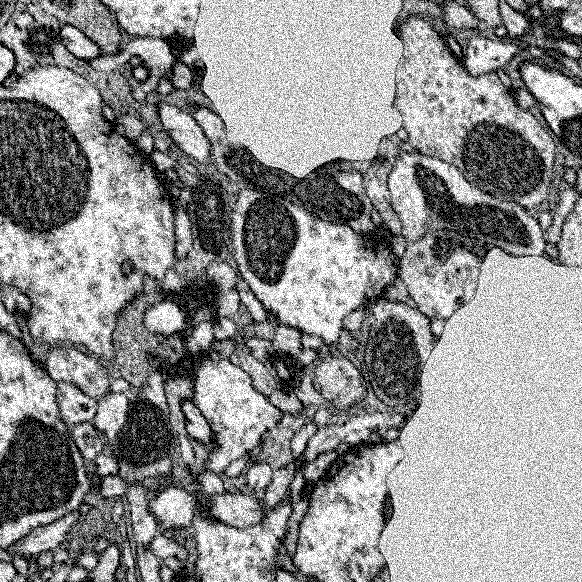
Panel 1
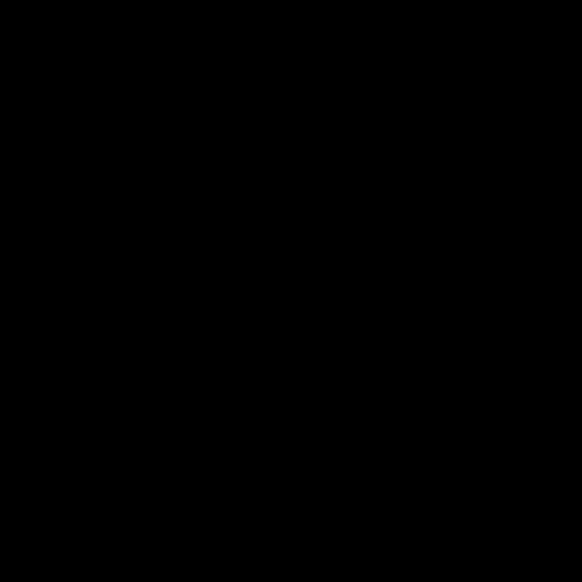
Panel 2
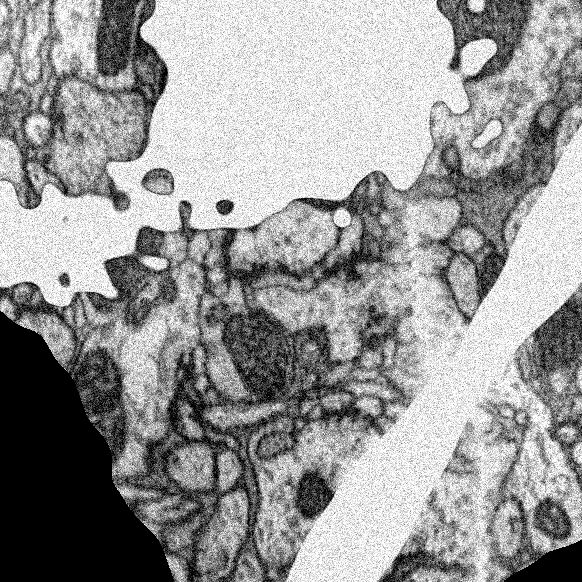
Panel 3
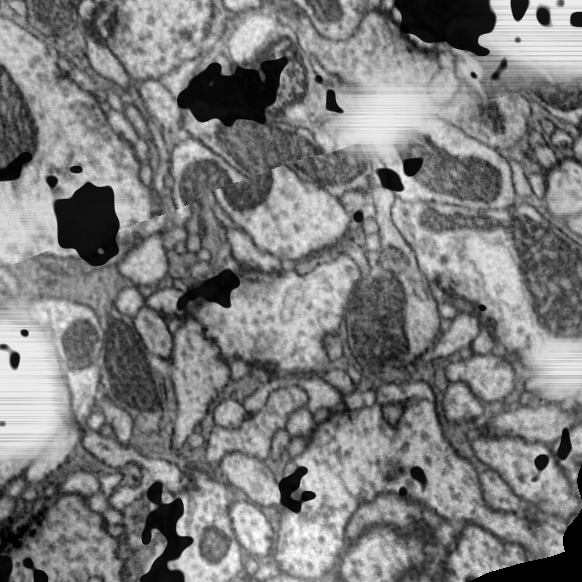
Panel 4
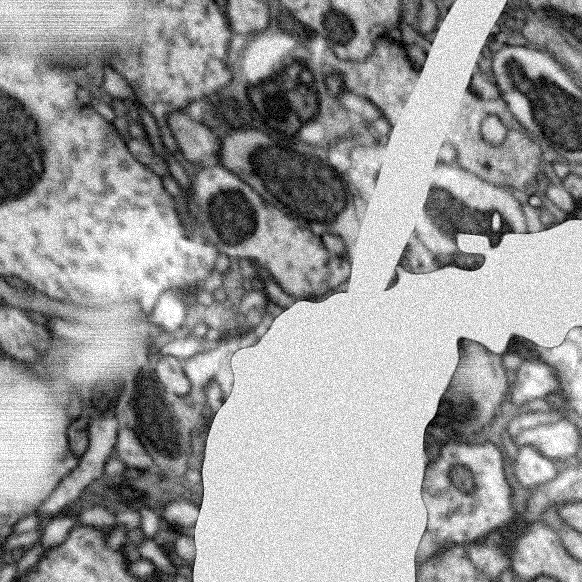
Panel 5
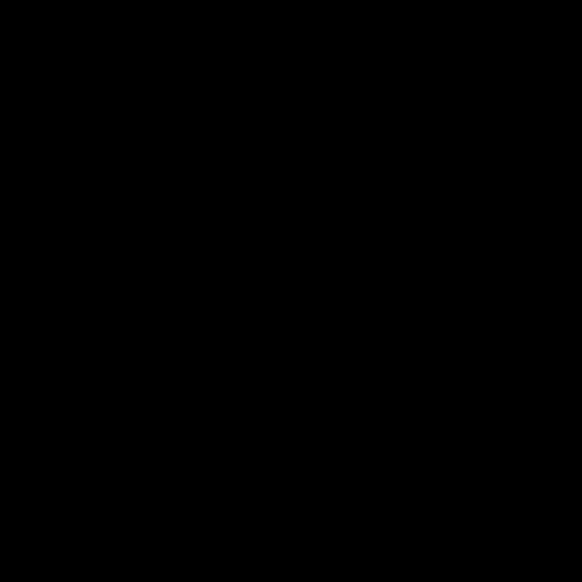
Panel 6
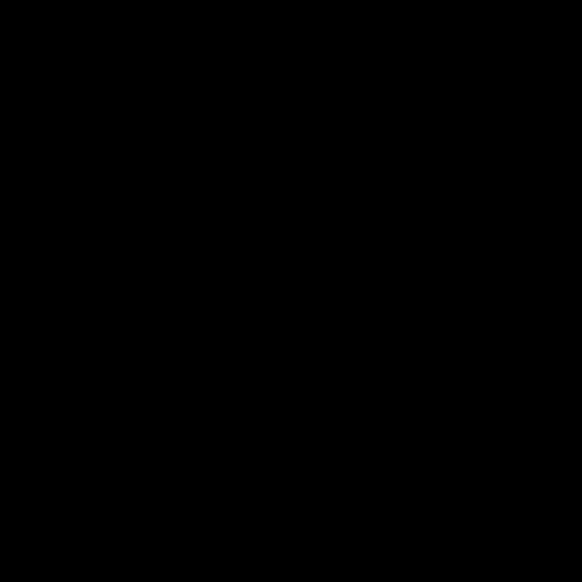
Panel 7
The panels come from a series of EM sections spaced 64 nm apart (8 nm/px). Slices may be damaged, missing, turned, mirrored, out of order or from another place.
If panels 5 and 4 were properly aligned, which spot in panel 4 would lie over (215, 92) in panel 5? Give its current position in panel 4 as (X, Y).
(197, 64)

